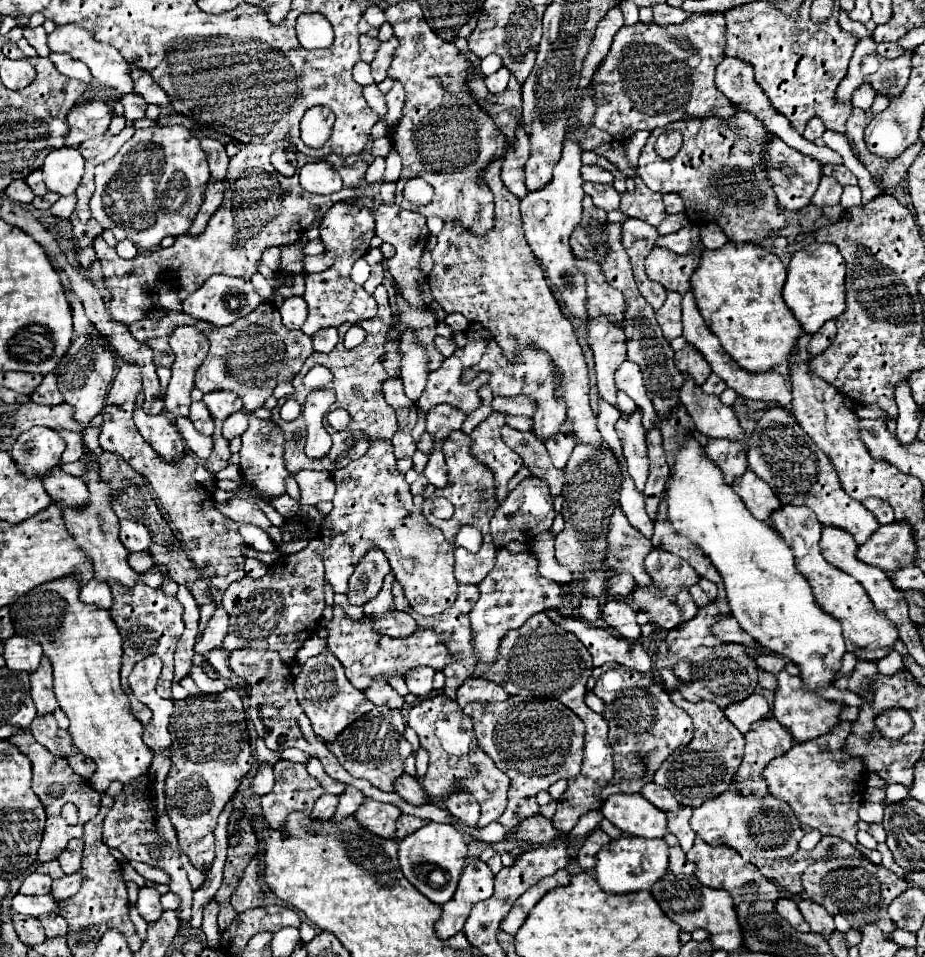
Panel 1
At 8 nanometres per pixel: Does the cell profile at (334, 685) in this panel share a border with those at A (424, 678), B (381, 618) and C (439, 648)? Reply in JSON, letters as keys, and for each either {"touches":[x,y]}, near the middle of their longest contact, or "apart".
{"A":"apart","B":"apart","C":{"touches":[344,671]}}

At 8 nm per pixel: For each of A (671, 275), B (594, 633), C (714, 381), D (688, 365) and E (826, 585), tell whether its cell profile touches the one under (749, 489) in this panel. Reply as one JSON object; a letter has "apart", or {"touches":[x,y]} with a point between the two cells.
{"A":"apart","B":"apart","C":"apart","D":"apart","E":{"touches":[773,513]}}

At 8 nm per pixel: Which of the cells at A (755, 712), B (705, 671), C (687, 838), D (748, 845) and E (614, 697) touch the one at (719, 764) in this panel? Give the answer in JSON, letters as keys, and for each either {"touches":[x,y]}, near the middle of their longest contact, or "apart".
{"A":{"touches":[732,723]},"B":{"touches":[697,701]},"C":{"touches":[688,805]},"D":{"touches":[712,798]},"E":{"touches":[669,755]}}

